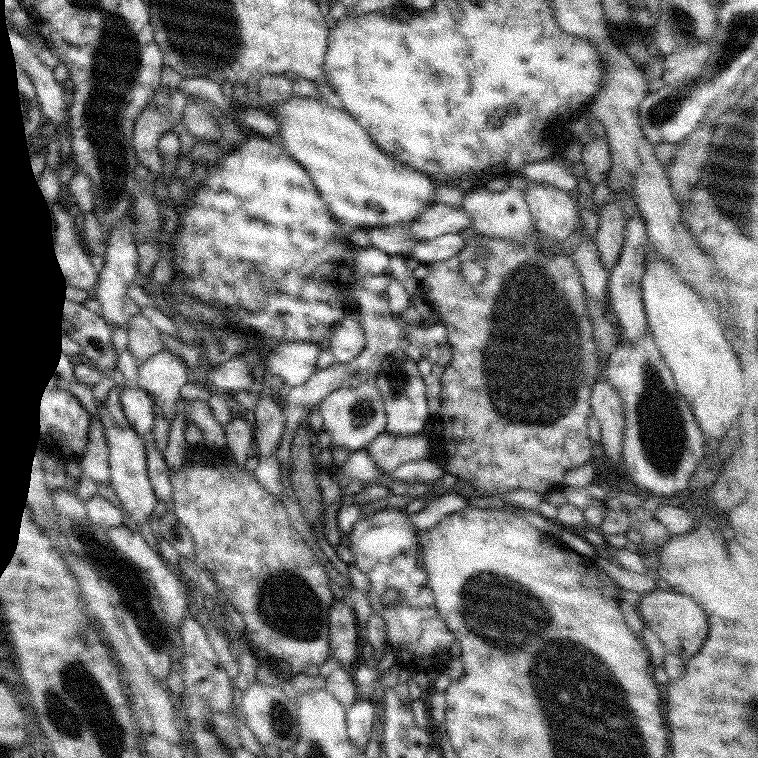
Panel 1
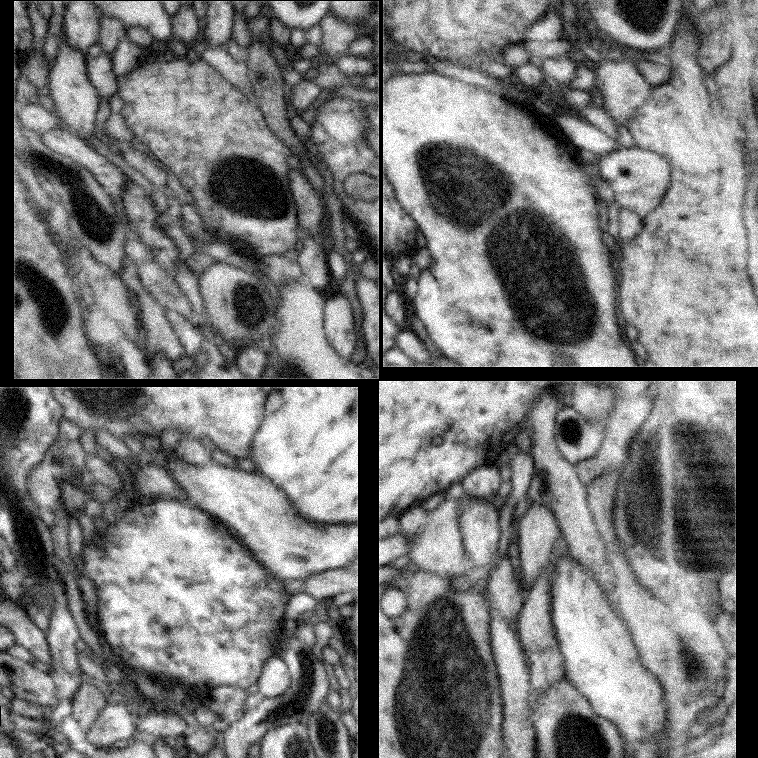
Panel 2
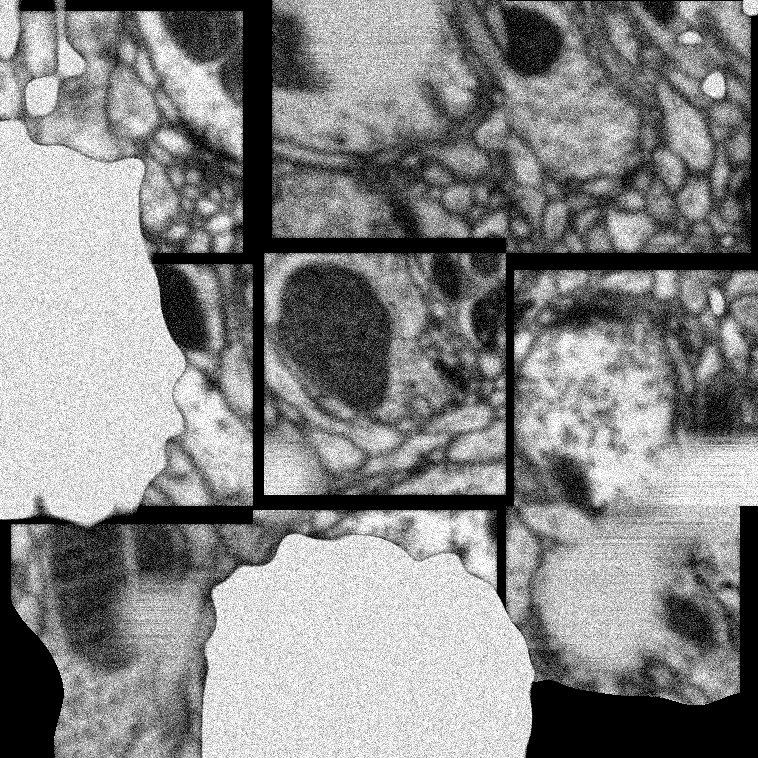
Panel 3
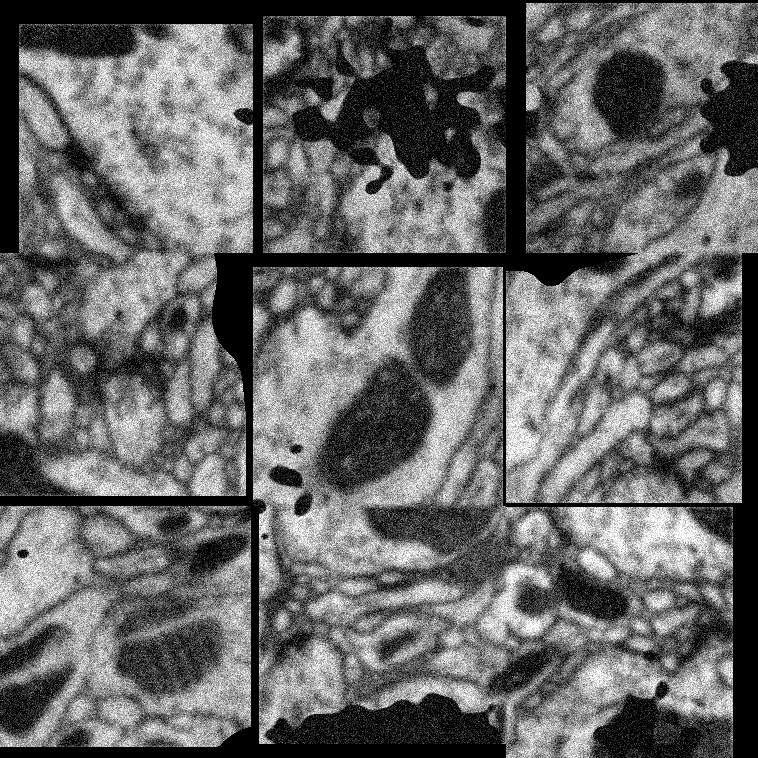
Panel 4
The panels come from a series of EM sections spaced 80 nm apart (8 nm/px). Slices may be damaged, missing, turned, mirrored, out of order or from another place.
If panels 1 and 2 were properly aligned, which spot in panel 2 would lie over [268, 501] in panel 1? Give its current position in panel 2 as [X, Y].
[223, 82]

